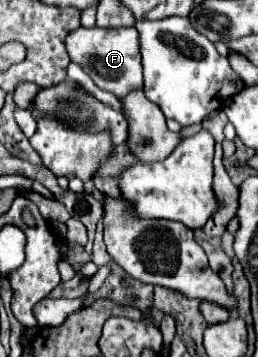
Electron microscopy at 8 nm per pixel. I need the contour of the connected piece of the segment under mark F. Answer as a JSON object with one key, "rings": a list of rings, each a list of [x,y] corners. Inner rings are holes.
{"rings":[[[79,27],[65,37],[65,47],[71,61],[81,65],[81,69],[93,79],[93,83],[99,89],[109,91],[115,97],[125,97],[131,89],[143,87],[139,33],[135,27],[119,27],[119,29]]]}

